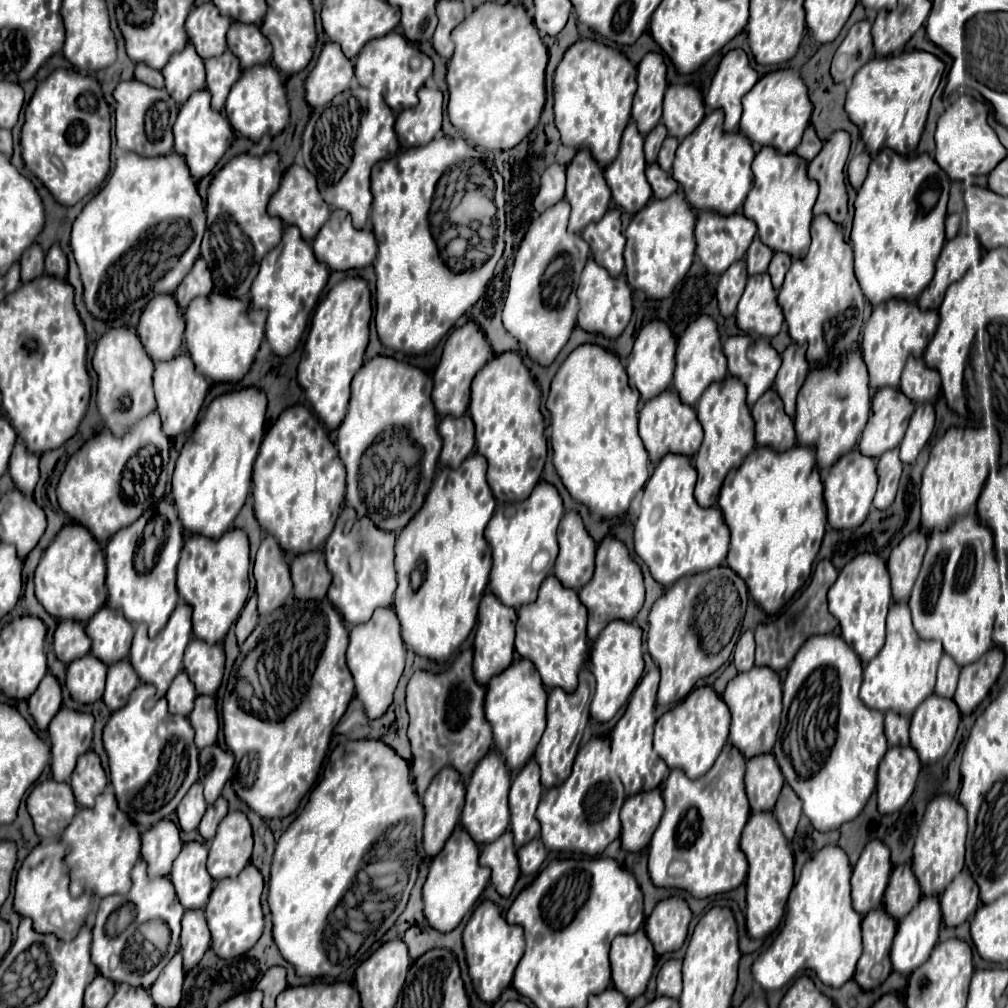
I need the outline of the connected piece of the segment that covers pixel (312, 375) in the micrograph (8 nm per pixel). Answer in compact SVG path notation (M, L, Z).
M350 277L334 285L314 311L302 361L298 365L298 383L304 389L306 399L310 401L316 417L328 429L338 429L346 417L350 401L350 383L364 363L364 351L370 335L370 317L370 289L368 283L358 277Z

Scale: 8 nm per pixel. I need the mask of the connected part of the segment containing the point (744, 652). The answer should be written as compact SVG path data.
M744 631L736 643L734 665L738 671L750 671L754 667L754 631Z

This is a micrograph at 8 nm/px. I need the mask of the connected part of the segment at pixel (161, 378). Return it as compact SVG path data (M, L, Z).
M182 353L168 363L156 363L154 393L158 401L158 413L162 417L162 431L166 433L166 437L174 439L176 435L194 427L208 389L210 389L210 383L196 371L188 353Z

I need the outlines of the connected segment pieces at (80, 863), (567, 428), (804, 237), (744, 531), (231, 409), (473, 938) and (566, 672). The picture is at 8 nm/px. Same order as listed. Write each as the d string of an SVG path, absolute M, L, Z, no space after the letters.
M112 793L100 795L94 809L80 807L60 839L70 847L64 861L72 869L74 895L80 895L84 889L94 889L98 897L130 891L130 871L140 859L140 831L118 809Z
M580 345L574 349L568 359L558 369L552 389L546 403L552 421L552 449L554 449L554 467L560 475L568 493L586 505L590 513L598 515L600 519L610 519L616 515L624 515L630 507L634 495L646 485L648 481L648 453L642 445L638 435L638 409L640 409L640 395L636 395L628 383L626 369L622 367L620 359L598 347L598 345Z
M762 147L752 163L754 187L744 201L742 213L758 225L758 235L774 253L786 253L792 259L802 259L810 247L812 207L818 197L816 181L804 175L804 159L798 155L776 155L772 147Z
M796 445L784 453L776 453L768 447L756 447L744 465L736 471L730 471L724 479L718 505L732 533L728 567L732 567L736 575L744 579L748 593L768 615L776 615L812 575L812 565L826 531L822 493L824 487L820 471L816 471L816 451L814 447L804 445Z
M252 387L222 395L214 399L206 409L204 419L198 423L198 427L184 443L184 449L176 461L176 469L172 475L172 499L178 511L178 519L186 533L218 539L220 535L224 535L228 529L234 527L232 523L250 493L252 467L264 437L264 415L266 415L266 395Z
M484 901L470 917L466 929L464 929L464 951L466 951L466 963L468 963L468 973L474 983L474 991L478 997L492 1005L498 1001L502 991L510 987L514 969L518 961L524 955L524 933L522 927L508 925L506 919L502 917L500 909L492 901Z
M548 575L536 603L518 611L516 655L520 659L530 659L536 665L546 689L560 687L574 693L578 687L578 673L586 661L586 641L586 611L578 593L566 589L554 575Z

